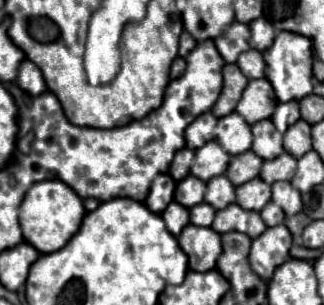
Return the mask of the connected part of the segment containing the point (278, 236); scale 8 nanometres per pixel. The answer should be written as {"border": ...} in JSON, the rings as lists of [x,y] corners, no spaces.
{"border":[[[284,224],[266,228],[264,234],[252,240],[252,248],[250,248],[252,270],[260,278],[270,280],[276,266],[280,266],[288,258],[290,246],[292,246],[292,234]]]}

